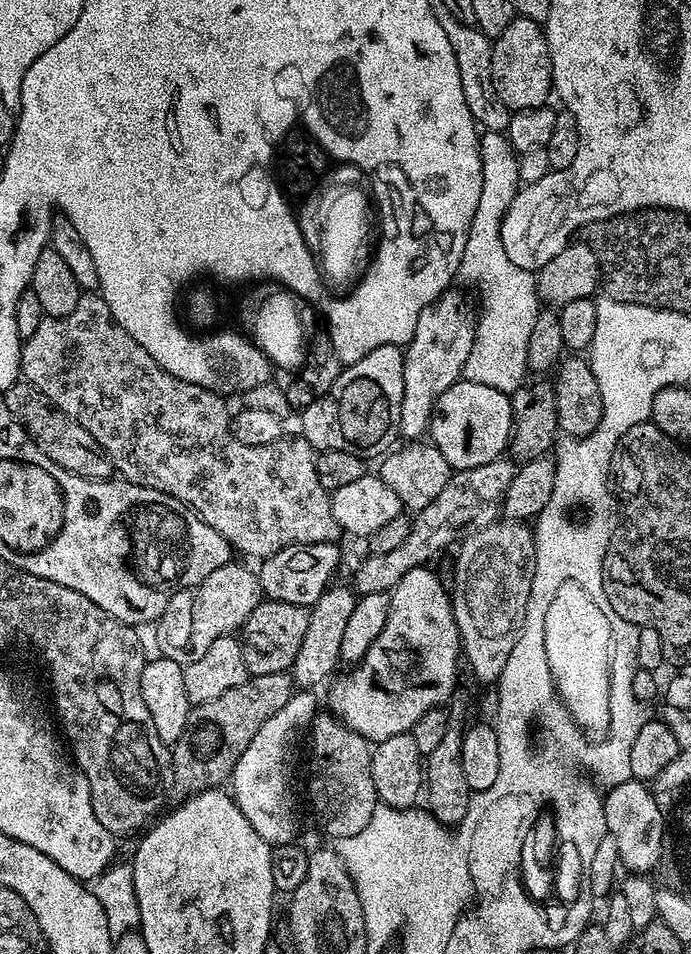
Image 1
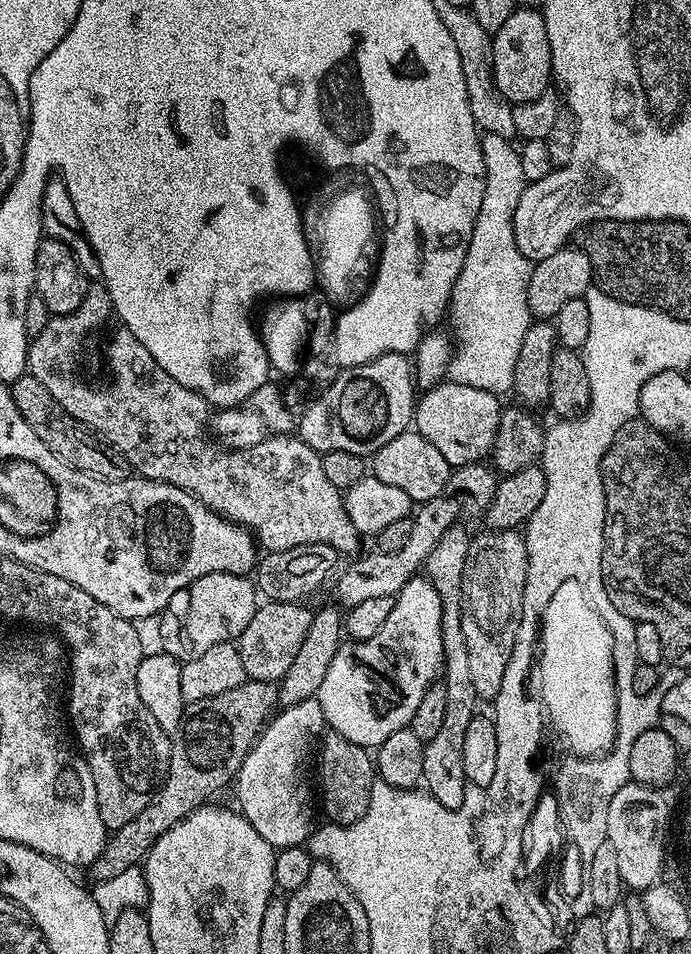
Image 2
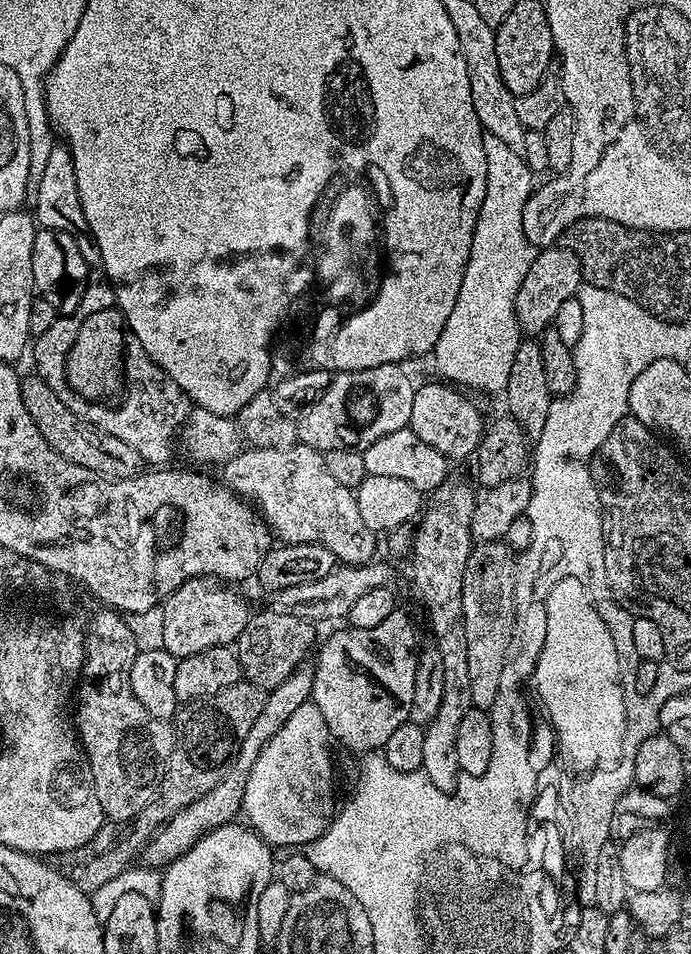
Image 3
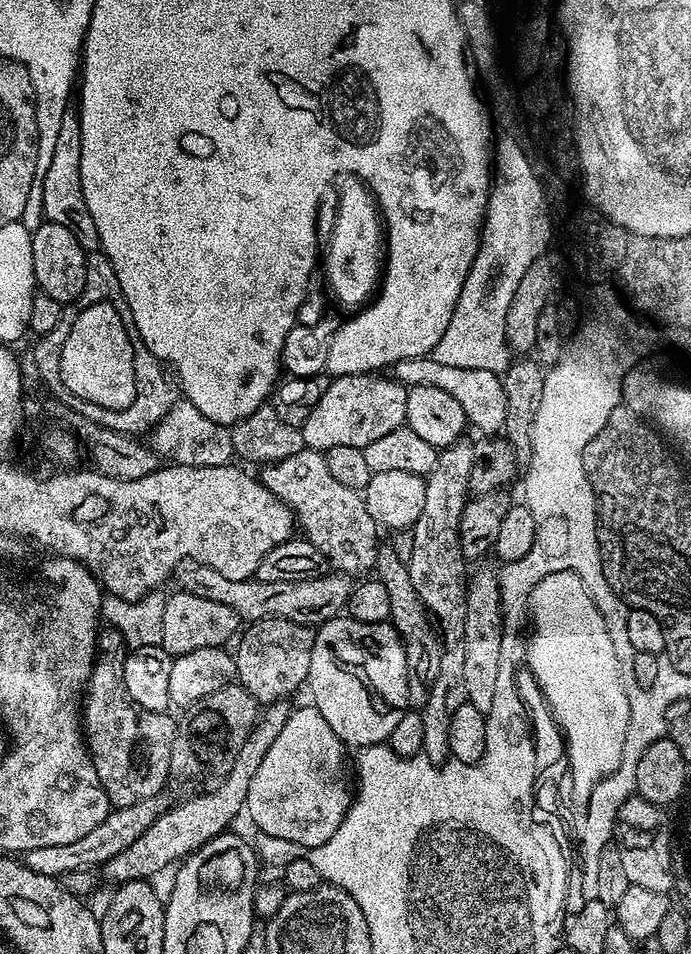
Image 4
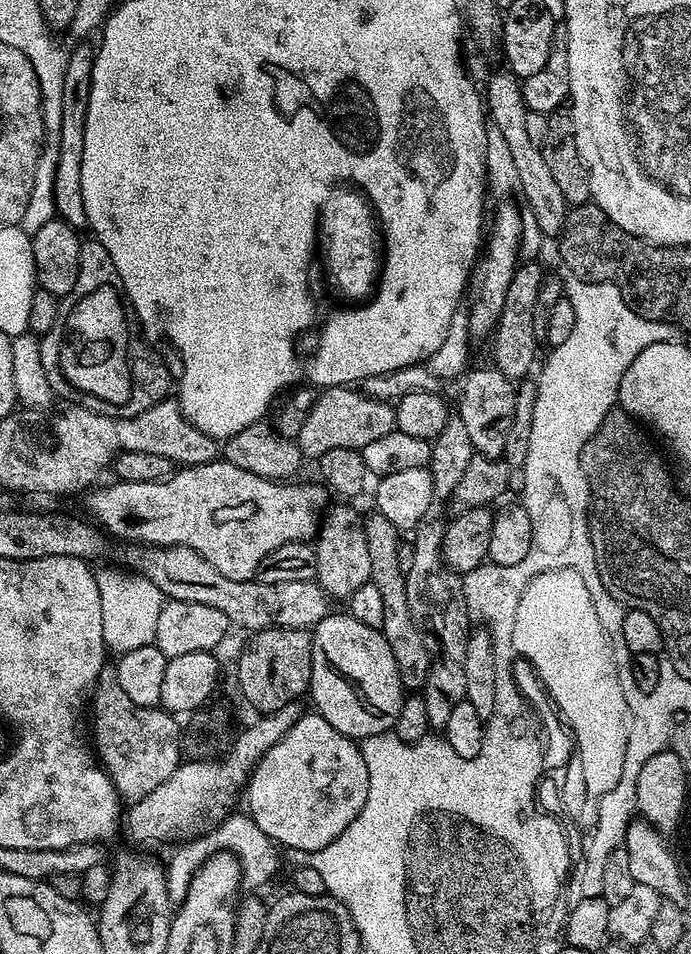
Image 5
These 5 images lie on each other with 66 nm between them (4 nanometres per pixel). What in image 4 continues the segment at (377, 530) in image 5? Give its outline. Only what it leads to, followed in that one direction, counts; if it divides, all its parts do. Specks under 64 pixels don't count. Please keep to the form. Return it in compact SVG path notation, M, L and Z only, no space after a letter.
M384 546L377 551L375 579L386 586L386 594L390 598L390 621L394 631L400 636L402 646L406 650L406 690L408 702L413 709L419 710L430 698L430 692L434 686L434 678L438 678L438 662L440 661L440 638L436 634L435 627L428 619L428 611L422 606L418 594L414 590L414 582L410 582L410 570L407 564L403 564L394 554L390 546Z

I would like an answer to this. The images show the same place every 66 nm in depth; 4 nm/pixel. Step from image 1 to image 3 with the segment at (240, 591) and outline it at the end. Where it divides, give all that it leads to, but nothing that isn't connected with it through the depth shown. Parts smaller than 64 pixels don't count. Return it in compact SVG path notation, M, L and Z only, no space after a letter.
M193 578L168 595L162 605L162 642L171 656L179 658L198 654L202 650L235 645L242 630L246 630L250 609L232 588L235 587L208 578Z

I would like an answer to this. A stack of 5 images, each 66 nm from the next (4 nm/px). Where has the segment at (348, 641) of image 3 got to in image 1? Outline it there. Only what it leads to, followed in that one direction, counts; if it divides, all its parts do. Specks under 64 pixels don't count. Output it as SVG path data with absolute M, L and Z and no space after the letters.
M425 566L410 570L396 583L391 593L390 614L386 618L386 626L382 626L382 634L374 638L370 650L366 650L366 654L353 667L356 668L353 672L348 672L345 676L337 675L331 681L332 689L328 692L331 715L370 742L411 732L414 722L418 722L418 718L422 718L426 710L447 705L457 691L456 675L460 668L462 672L460 635L452 613L449 589L445 581L443 584L430 569L431 567Z

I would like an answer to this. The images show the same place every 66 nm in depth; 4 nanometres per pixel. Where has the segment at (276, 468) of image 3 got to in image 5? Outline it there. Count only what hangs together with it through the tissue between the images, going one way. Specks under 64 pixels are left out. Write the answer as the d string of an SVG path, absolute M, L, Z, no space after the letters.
M336 502L323 513L320 531L318 533L318 555L320 558L320 571L318 573L318 582L324 589L327 590L329 597L347 598L351 596L354 590L358 590L358 586L369 583L372 575L370 574L370 554L366 547L366 530L364 529L365 517L359 516L354 509L351 508L351 503Z

